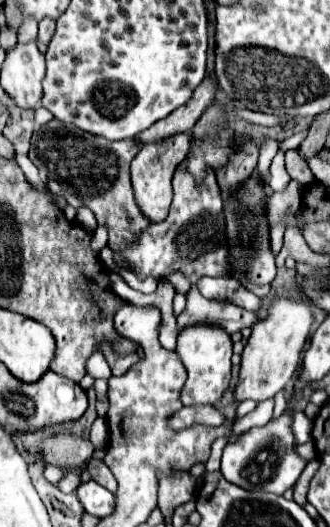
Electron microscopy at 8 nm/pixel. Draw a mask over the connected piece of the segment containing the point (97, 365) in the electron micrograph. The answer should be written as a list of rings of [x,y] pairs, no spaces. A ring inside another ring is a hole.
[[[93,353],[93,357],[87,359],[85,367],[87,367],[87,373],[91,377],[95,377],[95,379],[99,379],[99,377],[109,379],[111,377],[111,369],[109,369],[109,365],[107,365],[107,361],[105,361],[105,357],[101,353]]]

